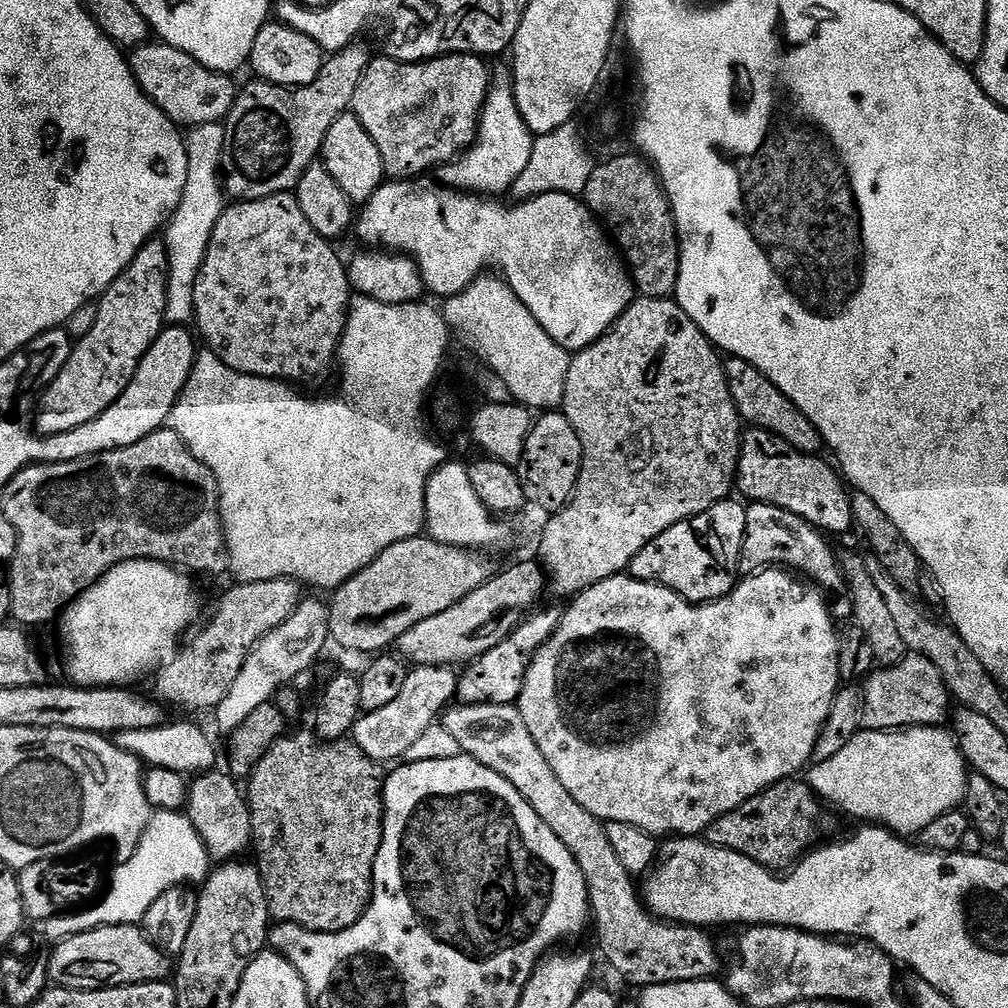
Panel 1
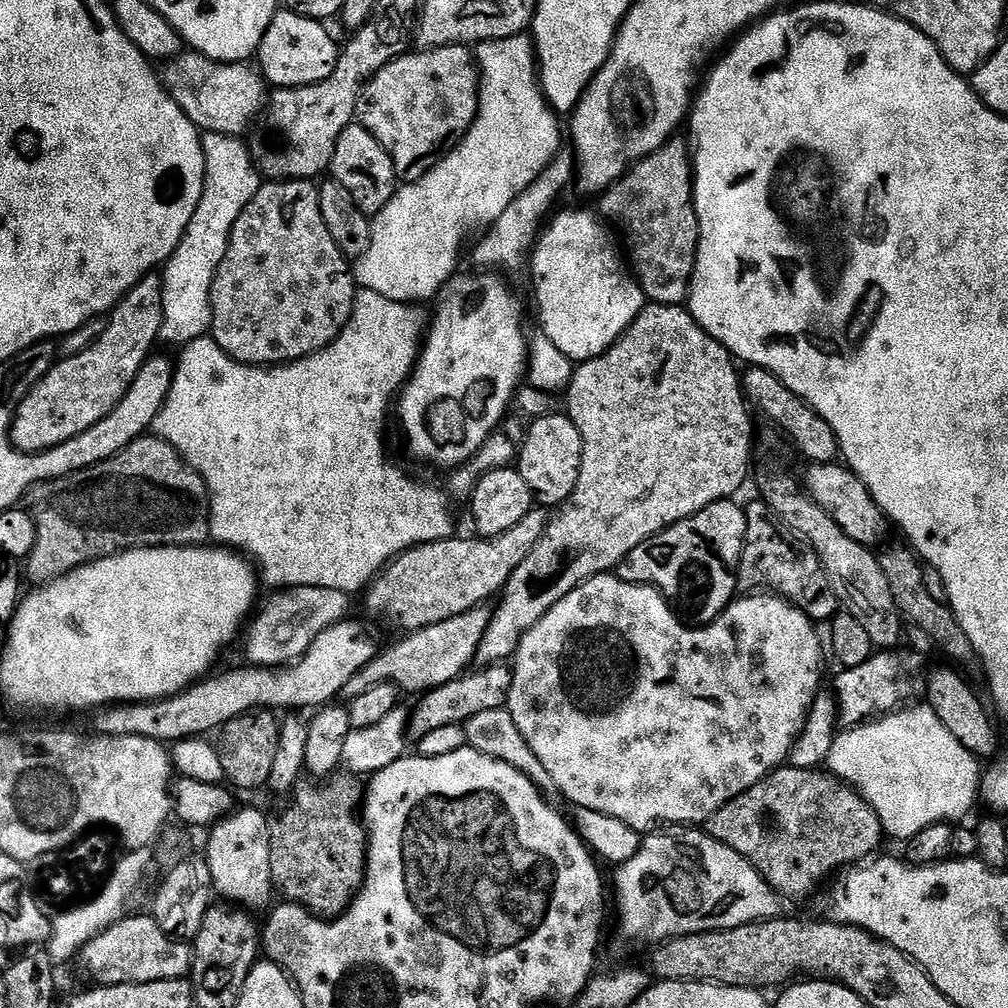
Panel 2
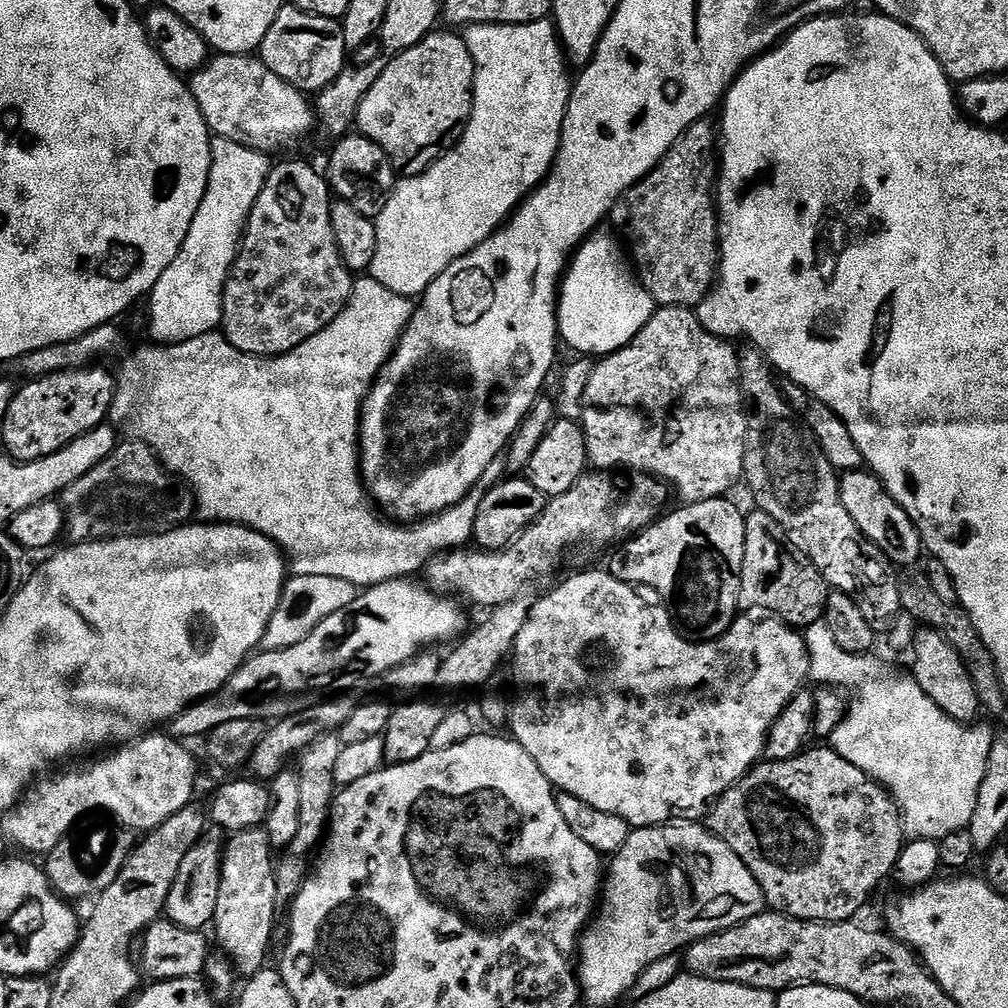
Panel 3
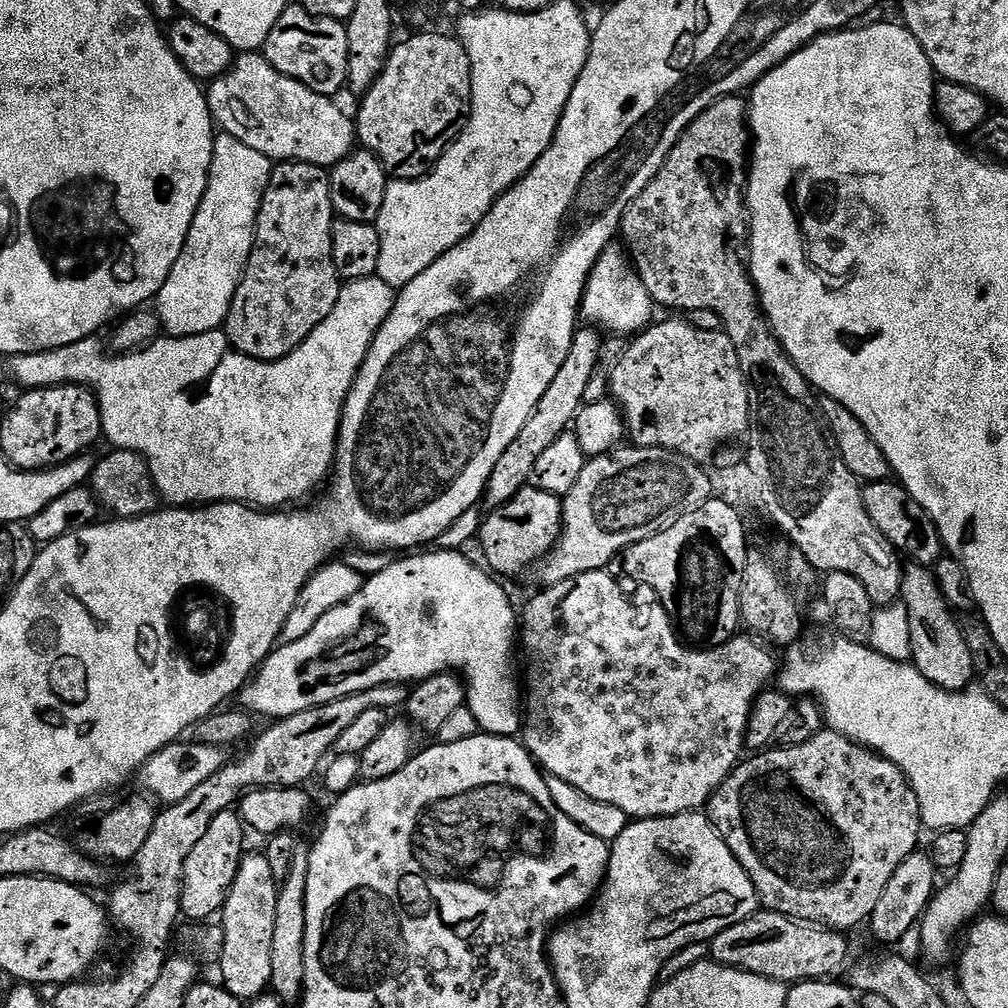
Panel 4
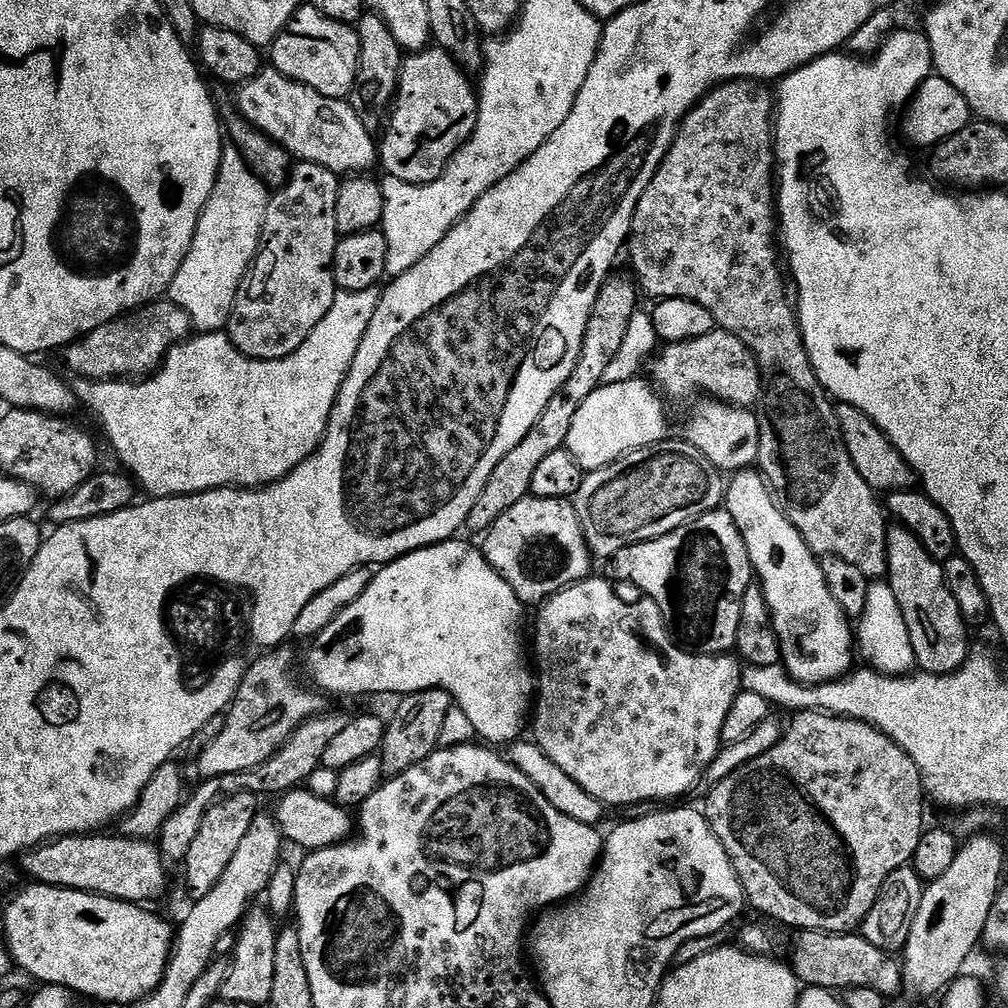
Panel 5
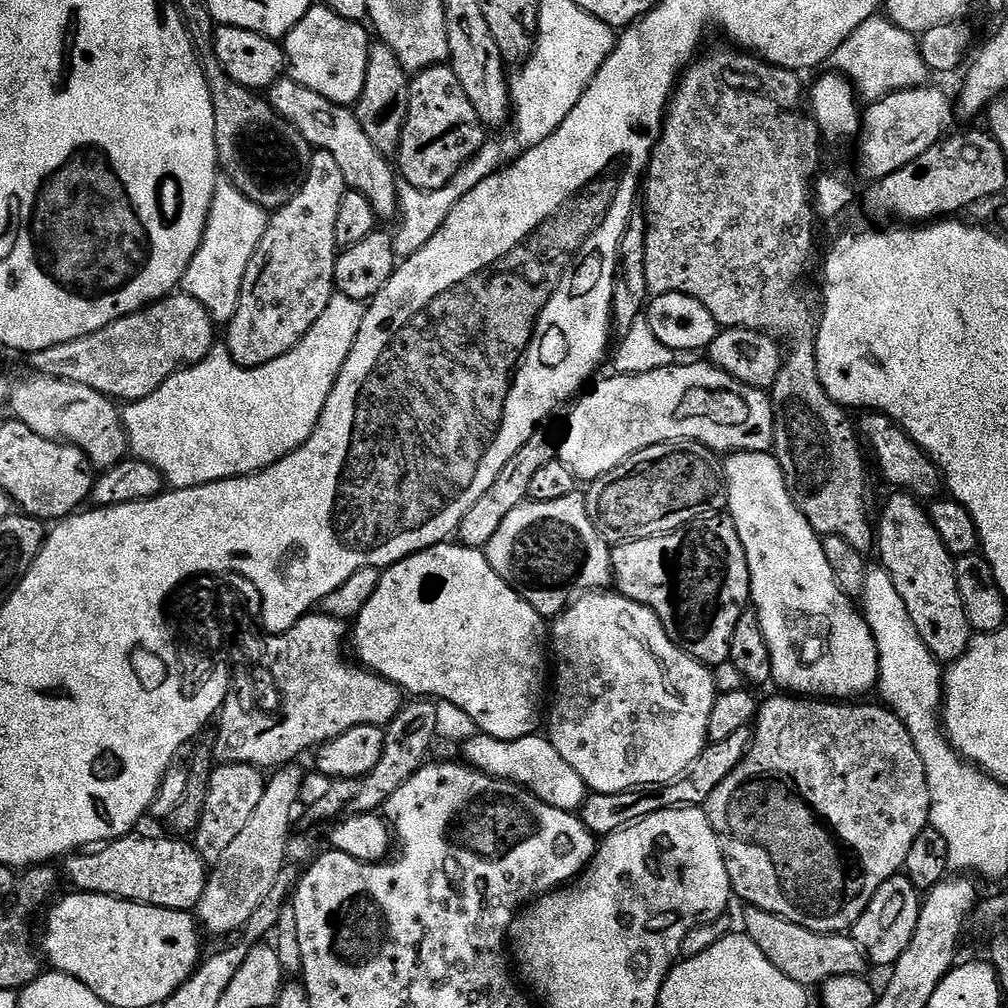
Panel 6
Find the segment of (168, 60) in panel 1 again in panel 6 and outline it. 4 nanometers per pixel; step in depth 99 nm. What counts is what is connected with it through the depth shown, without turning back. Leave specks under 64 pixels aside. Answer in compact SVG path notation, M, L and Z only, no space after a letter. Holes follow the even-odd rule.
M281 78L267 89L266 99L282 119L289 120L300 131L302 138L312 145L313 149L334 154L338 166L342 170L345 185L353 192L366 194L370 206L374 206L374 214L381 221L397 219L398 206L398 172L393 161L382 155L366 138L366 130L358 122L355 111L351 107L335 104L322 94L314 94L314 90L306 90L291 78Z

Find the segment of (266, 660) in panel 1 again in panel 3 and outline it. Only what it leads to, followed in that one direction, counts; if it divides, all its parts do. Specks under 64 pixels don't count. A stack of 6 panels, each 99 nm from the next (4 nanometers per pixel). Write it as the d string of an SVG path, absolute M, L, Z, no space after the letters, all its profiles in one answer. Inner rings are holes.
M310 574L309 576L289 575L284 582L282 598L278 602L278 610L270 618L270 626L266 626L264 643L265 652L277 652L286 650L290 646L298 646L330 614L338 614L338 610L346 610L350 602L354 602L358 595L358 589L350 582L342 578L326 578L322 574Z

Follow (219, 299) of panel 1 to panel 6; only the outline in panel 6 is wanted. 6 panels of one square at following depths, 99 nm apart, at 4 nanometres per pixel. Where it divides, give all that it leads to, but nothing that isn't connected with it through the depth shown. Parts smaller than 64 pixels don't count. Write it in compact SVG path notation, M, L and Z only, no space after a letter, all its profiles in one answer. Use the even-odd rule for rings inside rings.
M316 150L298 194L269 215L266 234L262 234L262 242L258 242L250 266L246 266L246 278L242 278L238 310L226 326L226 347L238 366L257 368L282 358L322 318L322 310L336 292L334 225L345 191L334 154Z

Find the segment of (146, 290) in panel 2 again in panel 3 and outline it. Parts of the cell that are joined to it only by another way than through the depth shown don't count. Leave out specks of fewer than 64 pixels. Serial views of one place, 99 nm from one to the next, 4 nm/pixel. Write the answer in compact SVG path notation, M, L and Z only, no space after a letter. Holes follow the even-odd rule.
M100 366L67 368L64 372L51 372L48 376L37 376L27 381L24 389L13 395L6 414L2 417L4 424L4 440L2 447L7 450L13 460L29 464L35 460L46 458L58 450L62 450L74 438L94 430L108 420L108 412L112 409L112 399L116 393L116 377Z

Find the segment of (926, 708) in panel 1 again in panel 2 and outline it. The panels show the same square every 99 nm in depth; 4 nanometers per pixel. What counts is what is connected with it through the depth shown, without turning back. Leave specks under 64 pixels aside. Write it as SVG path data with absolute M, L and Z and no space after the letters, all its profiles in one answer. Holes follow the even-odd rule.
M908 646L895 650L873 651L871 658L862 666L844 668L836 676L836 711L841 729L859 728L861 724L897 711L925 695L928 687L925 657Z

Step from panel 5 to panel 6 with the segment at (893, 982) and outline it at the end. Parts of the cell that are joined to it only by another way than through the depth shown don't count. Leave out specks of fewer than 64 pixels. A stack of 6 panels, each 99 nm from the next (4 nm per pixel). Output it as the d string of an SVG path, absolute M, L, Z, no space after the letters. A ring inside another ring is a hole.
M745 907L743 935L751 938L754 946L758 946L758 950L762 950L762 954L766 954L786 978L794 978L794 982L809 990L824 985L830 978L864 976L870 968L868 957L851 935L806 930L806 926L798 926L761 908Z

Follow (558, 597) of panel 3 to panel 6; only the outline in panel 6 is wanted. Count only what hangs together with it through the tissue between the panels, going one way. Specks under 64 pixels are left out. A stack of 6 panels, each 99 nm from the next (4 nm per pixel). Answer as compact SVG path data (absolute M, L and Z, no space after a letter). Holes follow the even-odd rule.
M612 590L587 593L575 600L555 617L550 624L550 652L554 657L554 676L556 672L556 697L551 697L550 707L546 712L546 735L548 741L562 754L562 759L572 767L586 782L589 793L618 794L631 788L650 788L657 784L671 784L680 779L688 767L702 754L702 750L710 742L708 727L710 726L710 710L714 710L717 698L716 678L709 665L700 663L690 654L686 654L666 634L658 614L645 604L634 602L630 598L617 594Z

